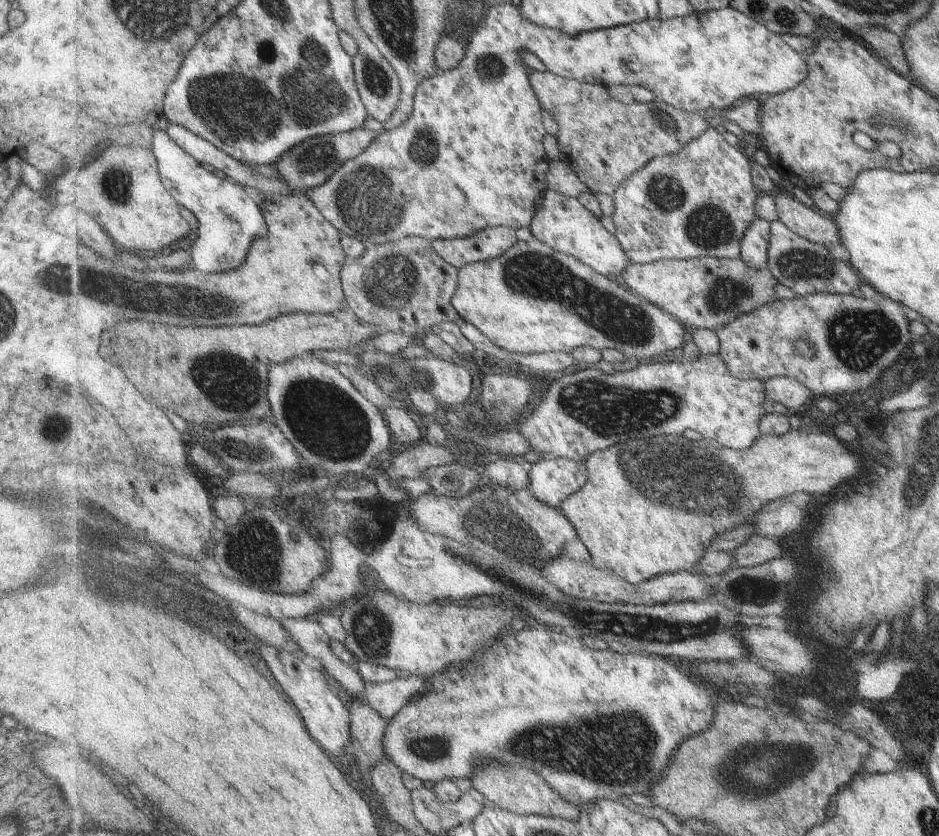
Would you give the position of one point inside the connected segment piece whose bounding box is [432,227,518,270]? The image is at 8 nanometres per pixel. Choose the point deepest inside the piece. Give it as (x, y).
(490, 243)

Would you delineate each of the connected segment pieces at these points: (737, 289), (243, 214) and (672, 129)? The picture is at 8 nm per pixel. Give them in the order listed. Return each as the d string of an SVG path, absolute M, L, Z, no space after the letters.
M703 257L667 259L646 265L635 263L619 282L679 318L689 330L708 328L713 331L734 321L735 317L775 300L772 286L777 280L768 270L751 268L739 258Z
M164 125L161 128L155 128L152 135L152 150L158 158L158 167L162 181L166 189L187 209L189 209L199 222L198 236L191 246L191 258L195 268L206 273L224 273L237 270L242 264L245 264L250 248L255 240L261 235L266 235L269 226L266 221L266 215L262 213L260 203L257 199L231 178L221 178L213 174L211 170L203 168L202 164L191 154L187 154L181 146L171 138Z
M531 71L534 91L542 103L543 110L553 113L559 123L557 134L558 149L561 156L569 162L569 168L585 182L587 189L595 194L619 193L620 187L645 168L654 158L679 154L691 141L698 139L709 129L709 122L700 113L678 109L664 100L650 103L624 104L615 100L605 85L599 83L579 82L575 79L559 76L551 71Z

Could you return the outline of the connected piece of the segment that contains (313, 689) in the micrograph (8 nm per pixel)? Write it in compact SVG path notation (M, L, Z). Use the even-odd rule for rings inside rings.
M269 644L261 646L261 652L273 670L273 675L277 681L287 690L293 702L299 706L301 714L307 720L307 728L311 730L313 738L317 736L317 742L333 754L339 755L339 752L345 750L352 736L352 714L349 714L349 708L341 702L337 694L333 694L329 680L325 680L325 672L319 665L312 664L308 661L304 653L292 653L284 649L278 649Z

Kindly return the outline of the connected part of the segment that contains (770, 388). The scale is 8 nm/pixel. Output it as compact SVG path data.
M771 377L764 382L767 400L779 402L787 410L797 410L810 397L810 392L795 379Z

